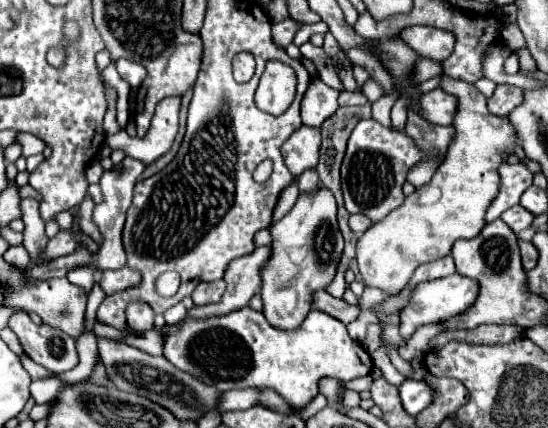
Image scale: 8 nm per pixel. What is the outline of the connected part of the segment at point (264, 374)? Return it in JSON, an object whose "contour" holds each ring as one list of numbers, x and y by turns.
{"contour":[[242,308,218,318,188,320,166,328,164,356,176,368,214,384,220,392,234,388,272,388,290,406,302,408,318,394,318,382,326,376,350,382,372,370,370,354,354,342,346,326,336,318,312,310,294,332,272,328,262,312]]}

